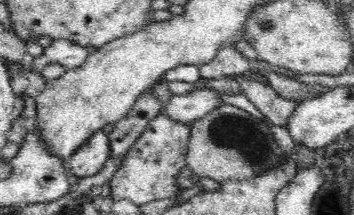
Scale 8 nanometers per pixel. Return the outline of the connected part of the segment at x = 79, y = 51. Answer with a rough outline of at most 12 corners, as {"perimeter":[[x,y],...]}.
{"perimeter":[[56,39],[35,58],[32,69],[49,63],[72,70],[85,63],[87,48]]}

